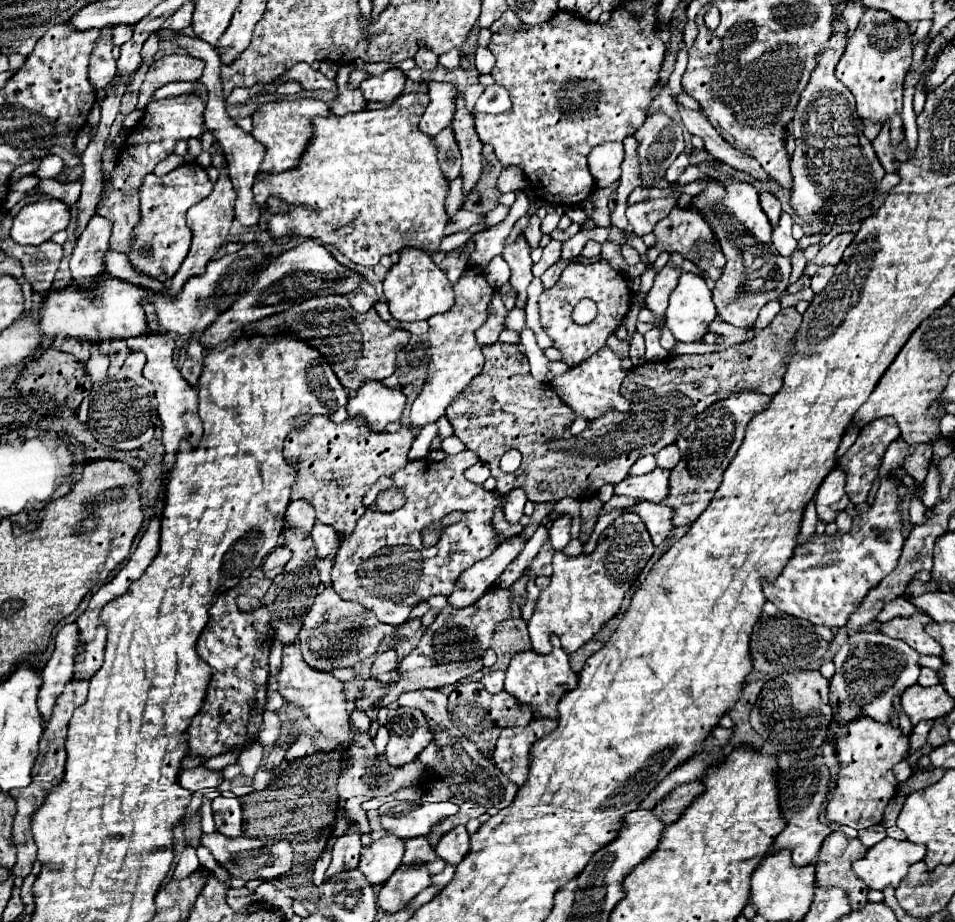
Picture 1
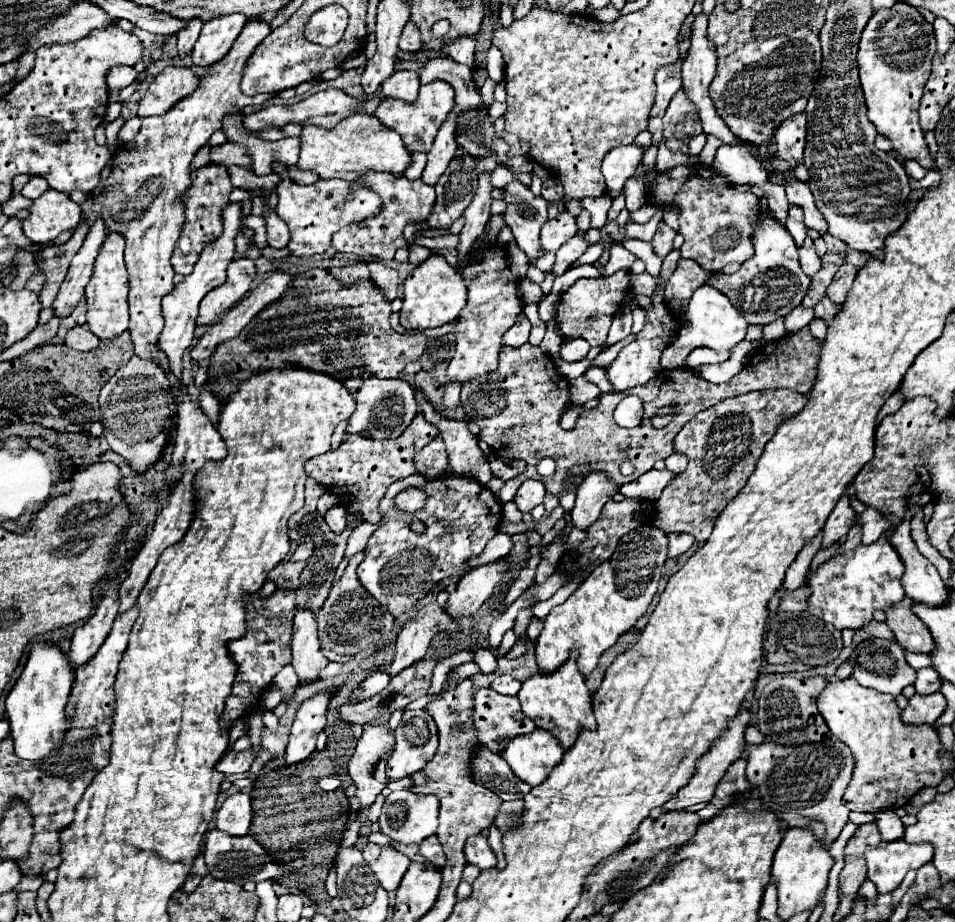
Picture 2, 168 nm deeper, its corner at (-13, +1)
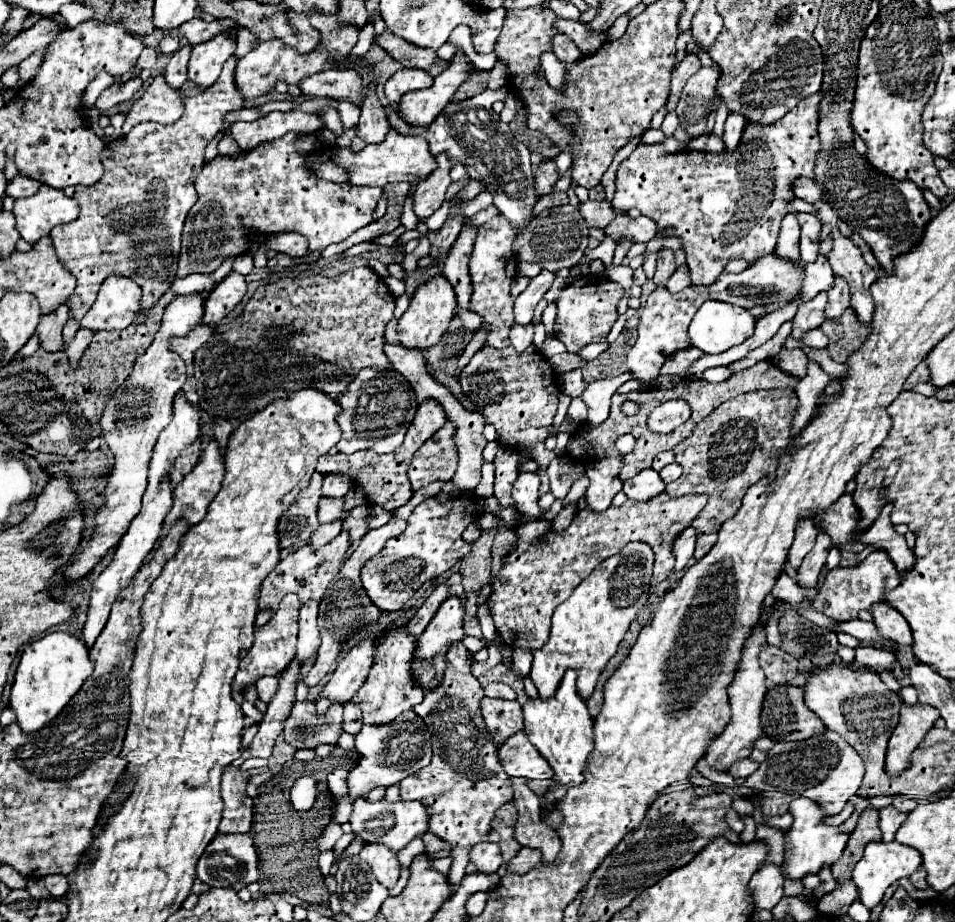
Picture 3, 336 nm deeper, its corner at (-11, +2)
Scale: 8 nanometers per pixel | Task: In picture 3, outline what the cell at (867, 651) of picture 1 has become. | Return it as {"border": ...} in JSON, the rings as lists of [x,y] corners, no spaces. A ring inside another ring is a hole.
{"border":[[[861,646],[861,648],[855,648],[855,662],[873,672],[879,672],[881,668],[885,668],[887,672],[893,672],[893,666],[897,664],[897,656],[893,652],[877,650],[873,646]]]}

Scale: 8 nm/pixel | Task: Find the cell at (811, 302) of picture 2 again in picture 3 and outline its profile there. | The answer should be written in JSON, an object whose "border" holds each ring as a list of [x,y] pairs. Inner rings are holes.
{"border":[[[819,292],[809,302],[801,302],[799,310],[797,310],[795,318],[793,318],[793,332],[791,332],[791,336],[801,340],[805,330],[817,328],[825,320],[825,304],[827,304],[827,292]]]}

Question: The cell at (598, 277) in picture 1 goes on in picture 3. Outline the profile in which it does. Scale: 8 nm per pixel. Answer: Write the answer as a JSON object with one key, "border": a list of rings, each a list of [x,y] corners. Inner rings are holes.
{"border":[[[601,280],[601,282],[589,282],[589,284],[583,284],[583,286],[565,286],[561,290],[561,296],[557,298],[557,320],[555,320],[555,338],[559,338],[565,346],[567,346],[567,352],[579,352],[581,346],[585,344],[591,344],[591,342],[603,342],[607,340],[607,334],[611,330],[611,326],[615,324],[617,320],[617,302],[619,298],[623,296],[623,288],[621,284],[617,282],[611,282],[611,280]]]}

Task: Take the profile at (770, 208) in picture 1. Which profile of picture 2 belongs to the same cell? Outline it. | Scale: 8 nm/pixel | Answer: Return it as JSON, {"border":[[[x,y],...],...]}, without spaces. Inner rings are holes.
{"border":[[[791,205],[791,209],[789,209],[789,219],[787,219],[785,227],[787,227],[787,231],[791,233],[791,237],[795,239],[797,247],[801,247],[801,243],[803,243],[805,237],[807,237],[807,227],[805,227],[805,223],[803,223],[803,211],[801,211],[801,207]]]}

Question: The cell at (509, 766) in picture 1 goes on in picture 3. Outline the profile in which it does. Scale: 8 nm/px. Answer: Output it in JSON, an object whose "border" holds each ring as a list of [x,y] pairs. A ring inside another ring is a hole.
{"border":[[[519,732],[513,738],[507,738],[507,742],[499,746],[497,756],[507,776],[523,776],[529,780],[553,778],[553,768],[539,754],[539,750],[529,742],[525,732]]]}

